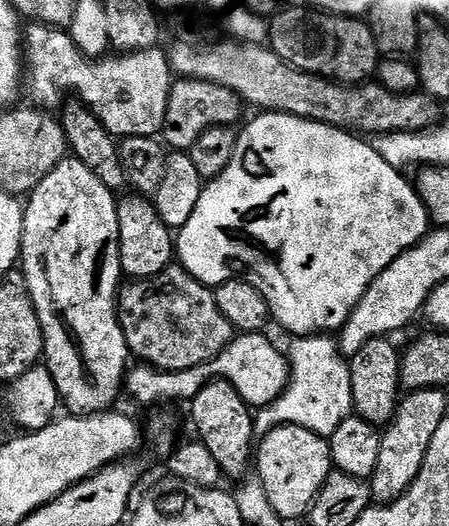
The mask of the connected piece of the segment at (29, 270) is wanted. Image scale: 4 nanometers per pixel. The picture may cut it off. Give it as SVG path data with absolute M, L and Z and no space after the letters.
M78 159L61 160L52 174L48 174L48 178L44 178L44 182L29 193L24 204L20 272L21 268L21 279L30 291L40 318L44 365L49 372L48 377L56 384L58 398L65 411L76 416L111 411L117 405L114 403L118 395L123 395L128 365L132 360L124 330L118 321L118 293L124 280L120 262L118 206L115 193Z

